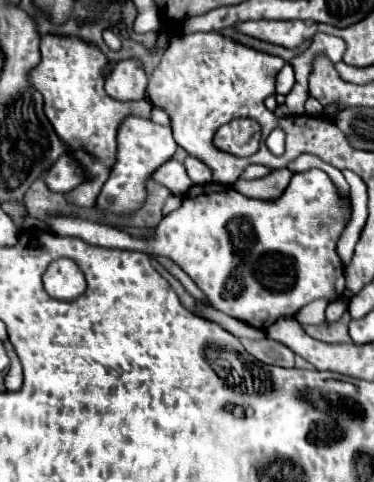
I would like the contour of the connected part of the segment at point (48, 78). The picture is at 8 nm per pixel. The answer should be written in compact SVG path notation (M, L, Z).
M44 35L42 59L30 69L30 85L42 93L44 111L50 119L56 135L68 145L68 155L82 163L90 175L88 183L78 185L66 197L80 207L92 207L96 197L110 175L116 161L116 131L126 115L150 117L152 103L140 101L116 101L104 91L104 69L108 65L106 55L92 43L86 43L74 35Z

